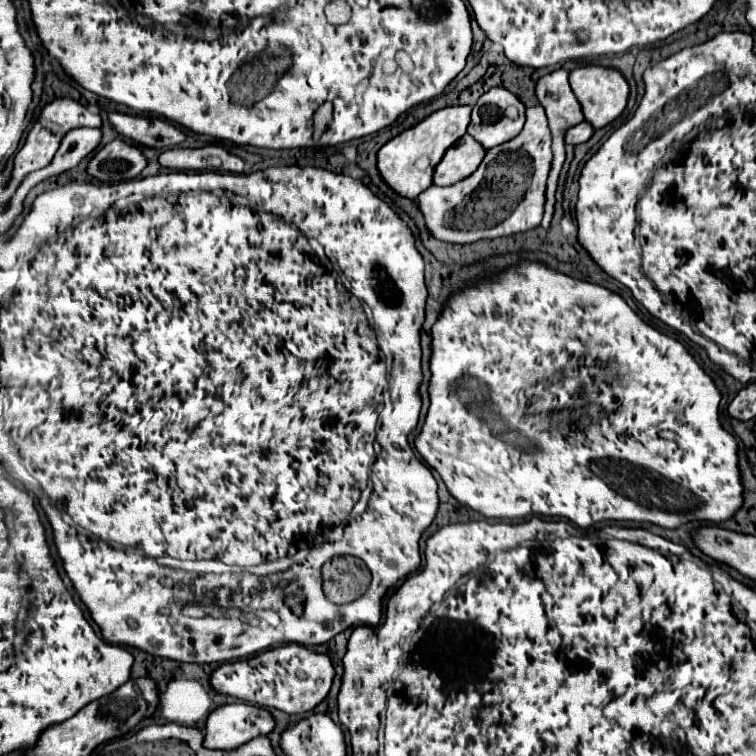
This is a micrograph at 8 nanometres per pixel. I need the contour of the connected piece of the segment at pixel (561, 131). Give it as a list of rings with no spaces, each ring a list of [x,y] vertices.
[[[558,69],[550,75],[544,75],[538,79],[538,85],[536,85],[536,97],[540,101],[540,105],[546,109],[546,115],[548,115],[548,123],[550,123],[550,129],[552,129],[552,135],[554,135],[554,169],[550,171],[550,179],[548,179],[548,185],[546,189],[550,189],[550,205],[546,205],[546,211],[544,211],[544,219],[542,223],[546,223],[546,229],[550,229],[550,223],[552,223],[552,217],[554,217],[554,205],[556,205],[556,189],[558,189],[558,175],[562,171],[562,165],[564,165],[564,159],[566,159],[566,143],[564,143],[564,135],[568,129],[576,127],[578,123],[584,121],[584,113],[582,113],[582,107],[570,87],[570,81],[568,81],[568,71],[566,69]]]

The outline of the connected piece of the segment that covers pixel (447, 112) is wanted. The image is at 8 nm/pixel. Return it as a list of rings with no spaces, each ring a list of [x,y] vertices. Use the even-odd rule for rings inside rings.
[[[454,105],[434,111],[430,117],[420,121],[418,125],[406,129],[404,133],[390,139],[380,151],[378,151],[378,169],[384,181],[402,197],[416,199],[422,191],[432,187],[434,183],[434,171],[436,165],[442,161],[444,153],[466,135],[466,129],[470,125],[470,105]]]

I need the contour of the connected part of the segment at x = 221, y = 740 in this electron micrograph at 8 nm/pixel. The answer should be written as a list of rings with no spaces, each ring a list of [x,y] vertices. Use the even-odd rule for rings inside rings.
[[[234,703],[216,707],[206,721],[204,747],[208,749],[236,749],[254,737],[268,735],[276,727],[268,709]]]

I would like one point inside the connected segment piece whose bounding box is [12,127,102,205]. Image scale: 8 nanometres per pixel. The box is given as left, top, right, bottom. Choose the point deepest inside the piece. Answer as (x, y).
(78, 144)

